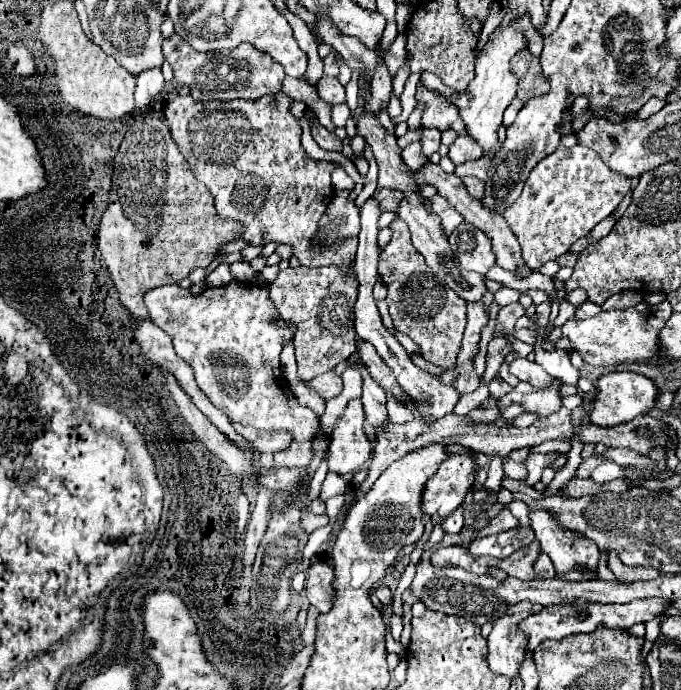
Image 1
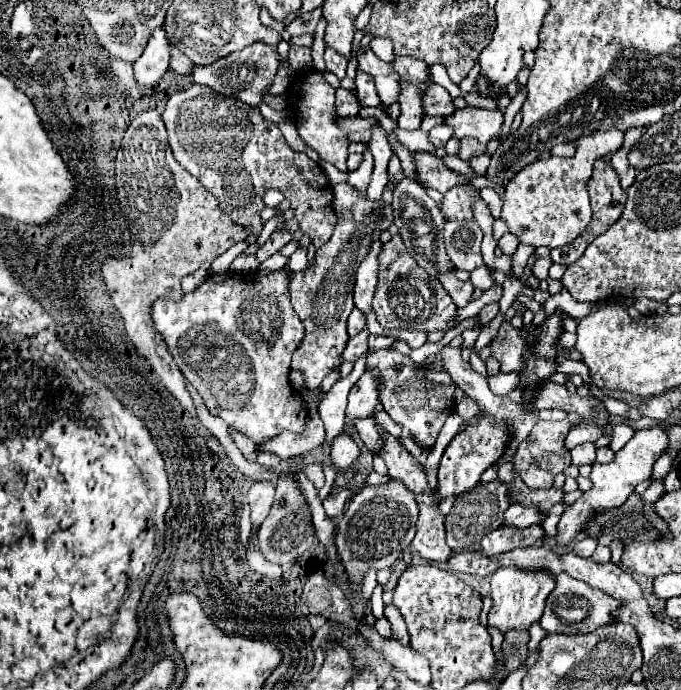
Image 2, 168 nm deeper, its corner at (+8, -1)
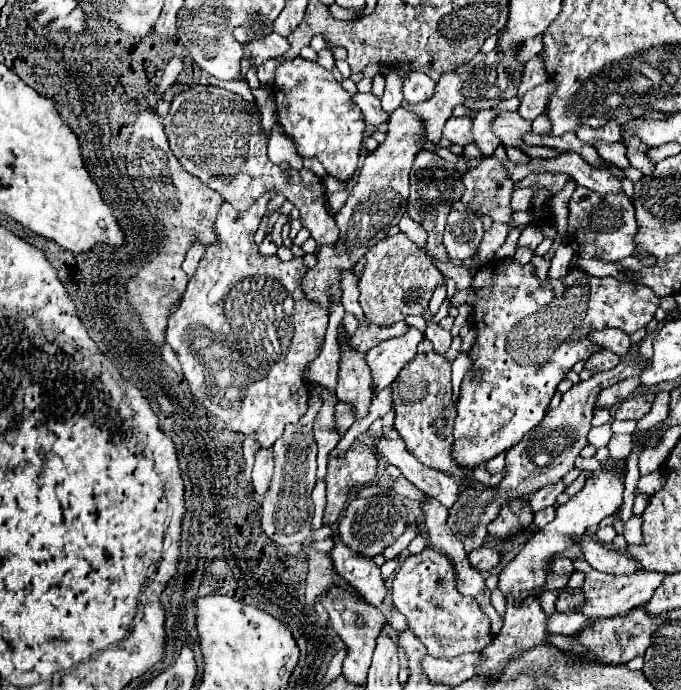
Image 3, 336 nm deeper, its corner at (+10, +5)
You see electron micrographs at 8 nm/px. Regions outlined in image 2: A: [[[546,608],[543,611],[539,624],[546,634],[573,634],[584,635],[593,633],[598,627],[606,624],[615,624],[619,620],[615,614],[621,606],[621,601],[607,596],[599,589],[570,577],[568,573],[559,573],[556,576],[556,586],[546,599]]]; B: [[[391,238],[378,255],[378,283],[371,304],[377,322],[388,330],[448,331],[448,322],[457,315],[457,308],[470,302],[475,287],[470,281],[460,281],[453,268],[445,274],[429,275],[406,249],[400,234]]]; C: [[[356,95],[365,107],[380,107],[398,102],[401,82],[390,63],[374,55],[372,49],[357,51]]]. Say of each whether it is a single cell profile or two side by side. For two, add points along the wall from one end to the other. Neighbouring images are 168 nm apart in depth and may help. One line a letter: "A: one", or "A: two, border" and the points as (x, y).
A: one
B: two, border (437, 276), (439, 282), (457, 307)
C: two, border (358, 68), (367, 72), (373, 78), (376, 92), (382, 103)

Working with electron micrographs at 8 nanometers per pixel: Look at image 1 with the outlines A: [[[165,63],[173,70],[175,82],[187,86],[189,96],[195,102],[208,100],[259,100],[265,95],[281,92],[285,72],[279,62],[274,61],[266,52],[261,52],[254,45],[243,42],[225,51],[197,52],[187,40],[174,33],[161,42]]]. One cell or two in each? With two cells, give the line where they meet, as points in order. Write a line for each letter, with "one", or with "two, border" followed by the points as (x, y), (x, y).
A: one

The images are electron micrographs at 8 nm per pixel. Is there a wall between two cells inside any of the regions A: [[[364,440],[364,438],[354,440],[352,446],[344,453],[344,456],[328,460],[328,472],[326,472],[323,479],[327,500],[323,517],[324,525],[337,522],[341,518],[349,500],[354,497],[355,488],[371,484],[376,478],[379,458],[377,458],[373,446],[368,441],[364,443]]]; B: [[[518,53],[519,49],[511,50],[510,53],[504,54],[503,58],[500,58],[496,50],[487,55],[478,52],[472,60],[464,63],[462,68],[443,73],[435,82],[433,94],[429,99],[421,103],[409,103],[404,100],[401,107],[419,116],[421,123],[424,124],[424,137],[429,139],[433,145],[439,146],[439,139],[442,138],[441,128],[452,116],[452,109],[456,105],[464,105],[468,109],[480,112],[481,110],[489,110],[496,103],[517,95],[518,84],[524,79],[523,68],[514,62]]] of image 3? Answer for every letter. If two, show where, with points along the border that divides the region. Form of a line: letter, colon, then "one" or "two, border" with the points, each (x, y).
A: one
B: one

